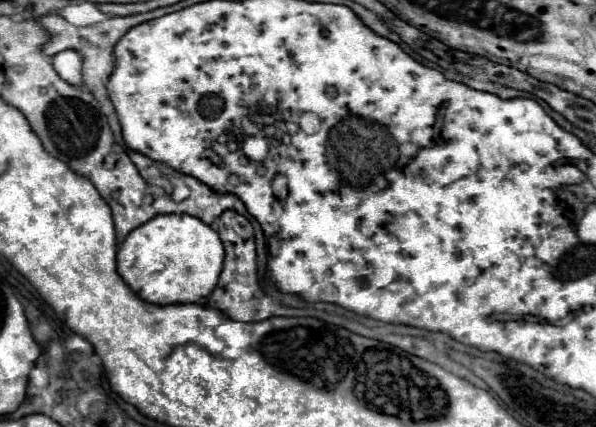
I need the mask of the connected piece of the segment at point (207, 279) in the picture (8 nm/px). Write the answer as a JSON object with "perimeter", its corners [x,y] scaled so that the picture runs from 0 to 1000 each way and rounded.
{"perimeter":[[[267,501],[227,534],[196,590],[196,637],[210,665],[243,707],[317,712],[347,698],[374,628],[374,567],[344,520],[317,501]]]}

